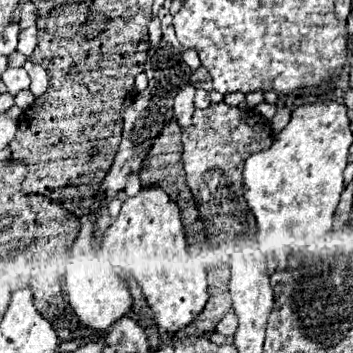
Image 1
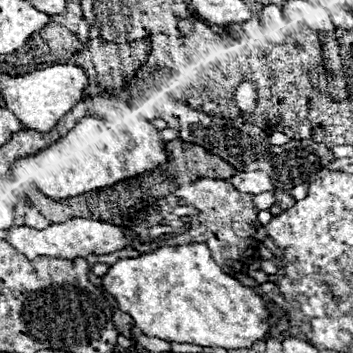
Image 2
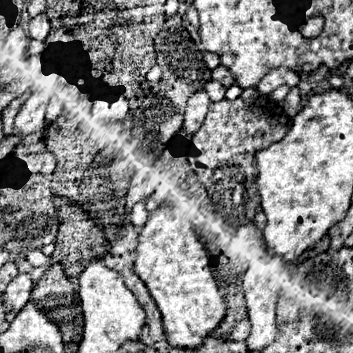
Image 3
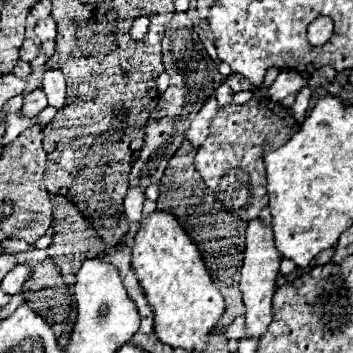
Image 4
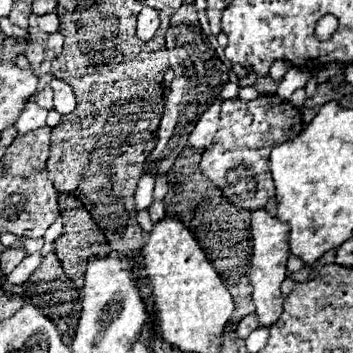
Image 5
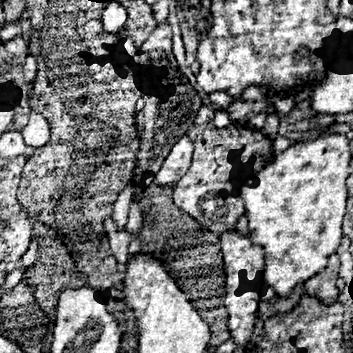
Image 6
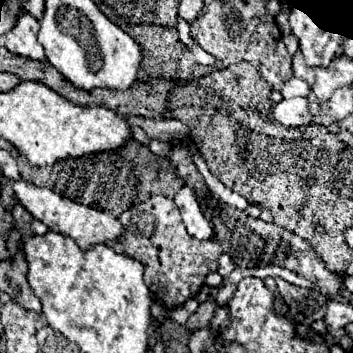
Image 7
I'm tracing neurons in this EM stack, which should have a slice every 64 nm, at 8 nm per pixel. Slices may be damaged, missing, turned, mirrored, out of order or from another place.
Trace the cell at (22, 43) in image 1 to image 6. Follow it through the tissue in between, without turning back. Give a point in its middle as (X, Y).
(18, 47)

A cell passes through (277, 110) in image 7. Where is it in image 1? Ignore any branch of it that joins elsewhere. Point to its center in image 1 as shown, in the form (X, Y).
(39, 78)

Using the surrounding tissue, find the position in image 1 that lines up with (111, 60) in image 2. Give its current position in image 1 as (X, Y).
(52, 236)

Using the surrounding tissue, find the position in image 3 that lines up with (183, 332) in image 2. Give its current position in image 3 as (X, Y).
(343, 179)

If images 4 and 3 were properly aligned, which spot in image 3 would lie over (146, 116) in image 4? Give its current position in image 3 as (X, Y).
(139, 112)

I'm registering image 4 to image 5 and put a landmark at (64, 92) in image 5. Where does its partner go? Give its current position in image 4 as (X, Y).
(59, 95)

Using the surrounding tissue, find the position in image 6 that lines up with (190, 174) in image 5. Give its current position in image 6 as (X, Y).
(162, 201)

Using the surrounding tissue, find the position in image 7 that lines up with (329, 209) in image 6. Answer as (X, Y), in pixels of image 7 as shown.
(80, 323)

